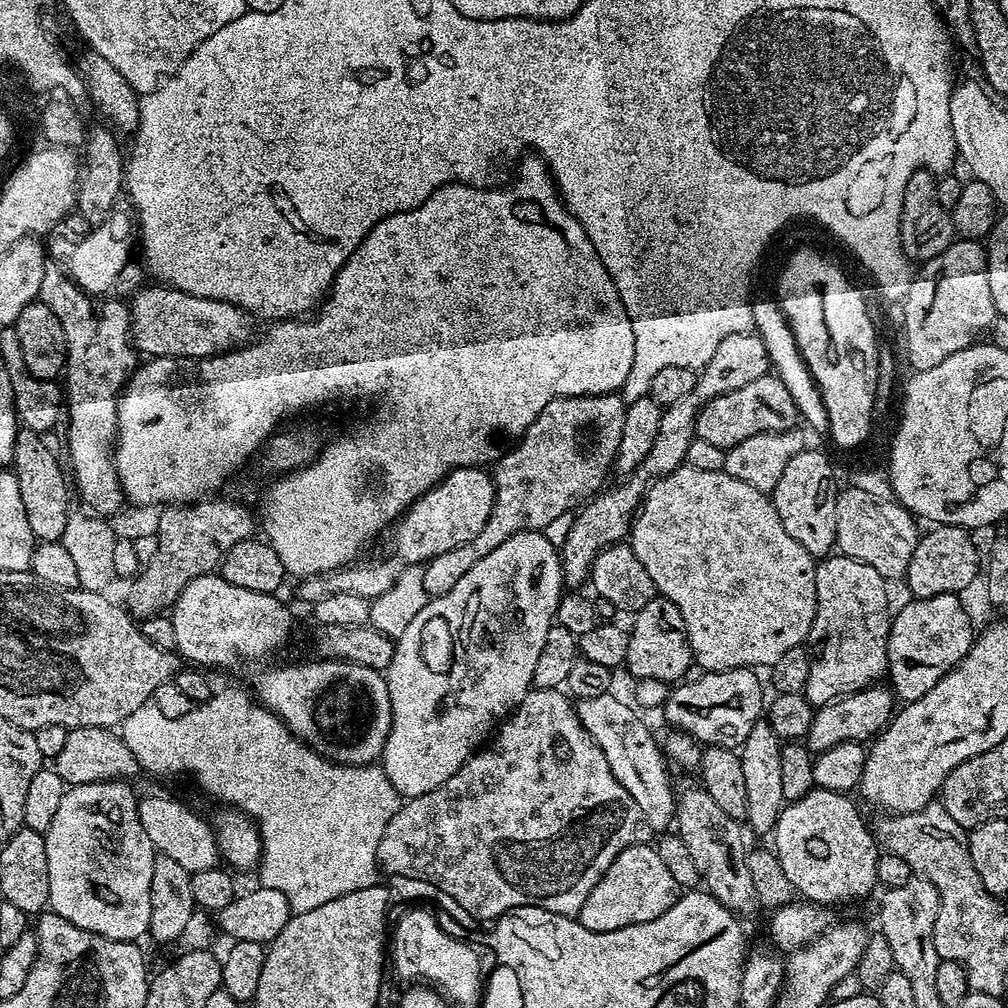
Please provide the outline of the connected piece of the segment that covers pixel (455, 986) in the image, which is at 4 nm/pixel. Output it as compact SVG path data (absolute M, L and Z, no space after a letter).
M417 909L406 913L399 920L393 940L391 937L390 960L395 973L401 979L408 979L408 982L434 985L453 1003L475 1003L482 990L482 974L480 976L480 960L477 954L466 943L444 932L436 920L438 918L431 911Z

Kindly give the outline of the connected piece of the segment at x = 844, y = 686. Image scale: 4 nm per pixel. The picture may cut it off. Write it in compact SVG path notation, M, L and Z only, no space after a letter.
M832 554L821 559L816 566L816 617L806 641L810 649L810 674L806 674L804 696L813 706L830 704L842 696L849 696L863 688L873 687L885 679L888 671L888 588L884 576L843 554Z

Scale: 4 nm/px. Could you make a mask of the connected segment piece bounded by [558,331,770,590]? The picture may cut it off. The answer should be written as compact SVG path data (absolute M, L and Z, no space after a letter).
M755 331L730 334L730 338L722 338L722 342L718 342L718 350L714 350L710 362L706 362L706 366L699 369L694 390L690 390L690 394L678 398L678 402L663 409L661 428L654 440L654 446L640 467L627 478L621 479L621 484L613 492L604 492L601 496L593 495L571 517L572 525L564 536L564 545L561 543L558 548L560 569L564 575L564 583L569 589L579 589L579 584L589 579L594 558L598 558L602 550L606 550L612 544L621 543L629 535L632 521L650 481L670 475L675 468L685 463L686 450L696 434L697 412L714 398L730 394L734 390L742 390L746 382L758 382L758 378L769 375L769 372L766 348L763 346L762 338Z

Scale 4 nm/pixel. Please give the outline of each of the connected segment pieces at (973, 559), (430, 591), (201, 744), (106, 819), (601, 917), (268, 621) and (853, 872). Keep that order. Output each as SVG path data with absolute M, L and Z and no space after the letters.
M937 524L929 529L928 533L925 531L921 535L914 550L914 558L910 558L906 583L908 583L909 590L912 591L911 595L915 599L921 600L922 598L934 598L938 594L963 593L963 588L970 587L975 580L977 583L978 573L982 568L982 556L981 553L980 556L976 553L976 544L968 537L971 536L969 529L949 524Z
M563 396L551 400L544 407L541 416L501 455L495 465L496 501L490 510L490 518L486 518L486 526L482 526L482 530L474 534L470 542L454 550L446 550L446 554L438 554L423 565L425 596L441 596L446 594L446 590L454 590L455 584L477 562L482 562L486 554L498 550L506 538L514 538L514 534L523 532L544 532L559 516L567 517L581 503L580 496L588 498L593 495L592 479L596 476L596 468L580 449L579 436L584 428L583 421L580 398Z
M228 688L225 692L217 691L207 701L193 707L192 712L182 718L166 718L166 714L162 714L162 710L158 710L156 704L149 702L138 706L138 710L134 710L134 714L130 714L130 718L126 718L118 725L118 735L130 750L130 754L134 754L134 758L140 763L140 767L145 773L148 771L152 776L176 776L179 772L192 772L197 786L202 791L209 792L216 800L221 800L224 803L221 805L231 806L233 809L243 812L245 816L252 817L256 828L260 831L260 841L262 842L258 865L259 883L266 888L282 890L282 894L286 894L286 898L290 902L293 913L314 910L318 906L326 906L326 902L330 902L334 898L342 898L342 894L350 894L354 890L362 890L377 883L378 861L376 851L378 850L378 842L382 842L382 834L386 830L390 818L394 818L394 814L400 809L402 803L400 792L394 790L394 786L386 778L383 767L379 763L335 764L332 760L327 760L319 752L315 752L313 748L303 744L280 721L279 716L275 716L270 709L253 699L249 693L248 696L240 688Z
M99 780L89 784L73 784L67 789L58 806L58 814L54 814L54 822L50 822L47 832L44 833L46 842L46 862L50 866L50 898L48 903L51 911L58 913L62 918L74 922L82 930L90 930L94 934L102 934L111 940L139 941L148 931L150 922L150 874L154 870L154 858L157 851L153 848L146 830L142 830L142 822L138 814L138 796L132 793L131 783L123 780Z
M633 842L629 848L621 850L603 878L596 883L594 890L590 890L586 902L582 902L578 919L582 926L586 926L586 930L613 932L622 930L628 924L650 922L666 914L666 910L670 910L676 901L678 886L670 870L666 870L666 865L662 858L658 858L651 843L640 843Z
M218 574L194 578L170 609L176 652L189 665L204 670L232 668L239 660L260 660L270 655L292 632L292 616L280 598L270 592L242 590Z
M813 787L802 798L785 803L776 819L774 851L782 862L782 871L797 893L817 906L860 900L877 887L878 841L873 829L864 825L852 798L843 792Z

